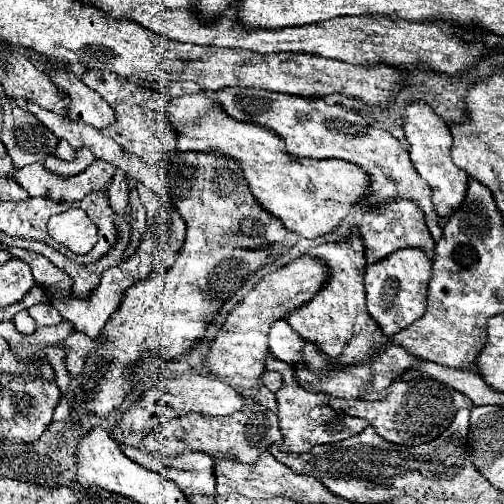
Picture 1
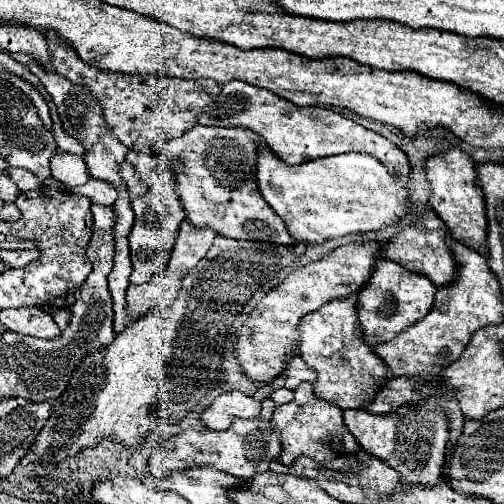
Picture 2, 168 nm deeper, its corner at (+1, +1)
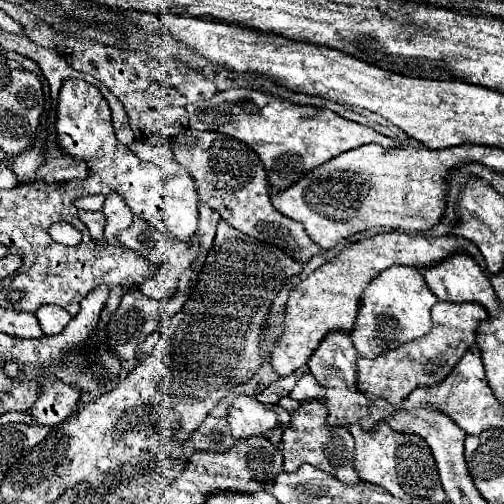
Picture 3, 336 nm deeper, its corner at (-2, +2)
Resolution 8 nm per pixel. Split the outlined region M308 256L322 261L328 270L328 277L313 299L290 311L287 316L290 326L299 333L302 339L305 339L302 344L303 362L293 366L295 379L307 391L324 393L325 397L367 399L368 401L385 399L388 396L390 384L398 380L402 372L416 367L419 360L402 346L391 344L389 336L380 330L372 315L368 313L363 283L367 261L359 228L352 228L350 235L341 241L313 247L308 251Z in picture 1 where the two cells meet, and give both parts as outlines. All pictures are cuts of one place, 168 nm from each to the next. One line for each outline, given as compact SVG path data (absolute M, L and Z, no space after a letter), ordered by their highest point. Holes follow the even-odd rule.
M352 228L350 235L341 239L341 241L313 247L308 251L308 256L322 261L322 264L328 270L328 277L313 299L289 312L287 321L294 331L297 331L305 341L318 345L320 350L324 351L325 355L328 355L332 362L339 363L342 366L370 359L377 352L385 351L389 344L391 344L389 336L380 330L380 327L375 323L366 307L363 278L367 261L365 259L364 242L359 228Z
M304 340L302 356L303 362L293 366L295 379L301 387L313 393L324 393L325 397L367 399L368 401L385 399L388 396L390 384L398 380L402 372L416 367L419 363L415 355L411 355L407 349L397 344L389 344L385 351L377 352L370 359L342 366L332 362L318 345Z

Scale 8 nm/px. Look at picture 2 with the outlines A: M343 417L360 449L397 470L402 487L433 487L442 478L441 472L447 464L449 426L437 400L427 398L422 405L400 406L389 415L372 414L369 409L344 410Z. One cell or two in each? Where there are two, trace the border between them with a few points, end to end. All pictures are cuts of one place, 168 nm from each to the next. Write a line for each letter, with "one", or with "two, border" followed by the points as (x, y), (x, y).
A: one

